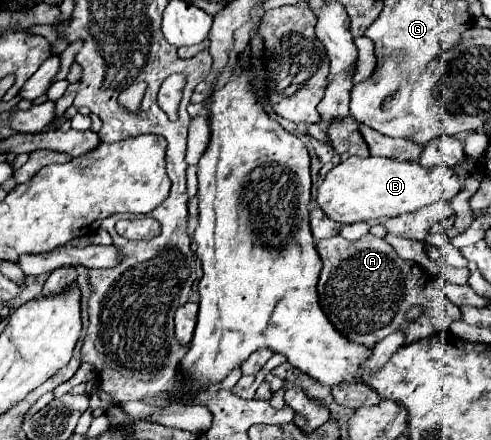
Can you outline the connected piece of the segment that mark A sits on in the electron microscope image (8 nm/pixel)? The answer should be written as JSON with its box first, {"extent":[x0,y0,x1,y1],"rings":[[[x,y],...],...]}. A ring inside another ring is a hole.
{"extent":[316,235,460,349],"rings":[[[334,235],[316,243],[320,259],[324,263],[318,279],[320,307],[330,323],[346,335],[352,343],[360,343],[374,349],[378,341],[394,331],[406,331],[406,343],[414,343],[430,337],[432,333],[448,329],[460,319],[460,309],[452,309],[452,319],[430,319],[432,309],[422,309],[416,319],[408,319],[408,311],[416,305],[406,305],[406,275],[414,277],[420,267],[412,261],[404,261],[396,251],[376,235],[366,235],[360,241],[346,241],[342,235]],[[410,265],[410,267],[408,267]]]}

